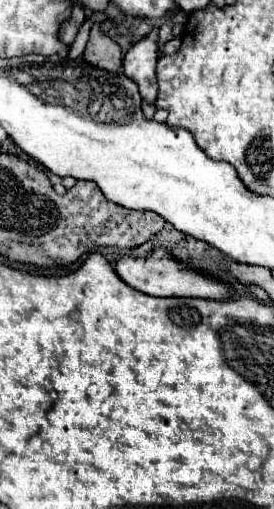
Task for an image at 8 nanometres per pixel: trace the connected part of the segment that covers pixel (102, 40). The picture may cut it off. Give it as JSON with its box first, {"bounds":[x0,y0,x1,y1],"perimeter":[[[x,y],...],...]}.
{"bounds":[82,24,122,72],"perimeter":[[[100,24],[92,26],[90,40],[88,40],[88,46],[86,46],[82,58],[88,64],[92,64],[96,68],[104,68],[108,72],[118,72],[122,66],[120,46],[100,30]]]}

